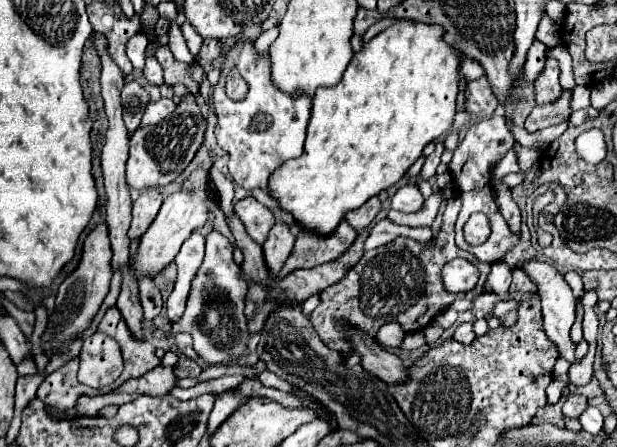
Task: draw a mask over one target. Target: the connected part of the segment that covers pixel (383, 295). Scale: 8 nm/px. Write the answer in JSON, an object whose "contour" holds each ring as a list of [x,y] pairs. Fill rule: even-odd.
{"contour":[[[458,197],[448,200],[440,231],[431,243],[419,243],[415,239],[403,239],[377,247],[373,251],[365,251],[361,261],[343,277],[341,283],[329,287],[321,293],[321,303],[309,315],[315,331],[323,339],[323,343],[339,353],[351,353],[353,347],[347,341],[347,327],[363,331],[369,337],[375,337],[383,323],[395,321],[403,327],[405,333],[425,329],[441,311],[445,311],[455,299],[473,300],[476,295],[485,291],[487,275],[491,271],[491,263],[476,262],[480,276],[477,285],[468,292],[447,293],[441,283],[441,269],[455,257],[471,257],[471,253],[461,251],[455,245],[454,225],[462,203]],[[363,273],[363,279],[361,275]]]}

